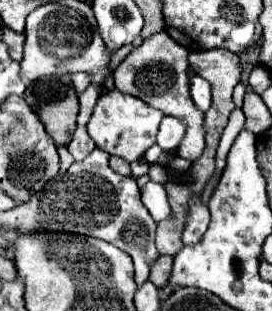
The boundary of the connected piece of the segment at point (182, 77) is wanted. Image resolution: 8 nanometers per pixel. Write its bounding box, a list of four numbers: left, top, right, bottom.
[114,32,204,162]

